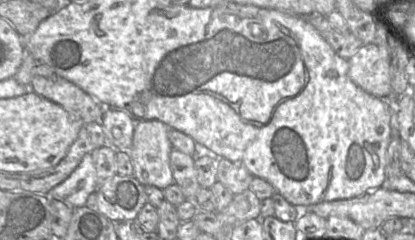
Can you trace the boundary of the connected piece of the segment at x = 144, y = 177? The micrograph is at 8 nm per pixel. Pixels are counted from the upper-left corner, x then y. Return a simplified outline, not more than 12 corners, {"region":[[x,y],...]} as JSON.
{"region":[[160,120],[136,123],[128,152],[134,177],[174,183],[173,146]]}

